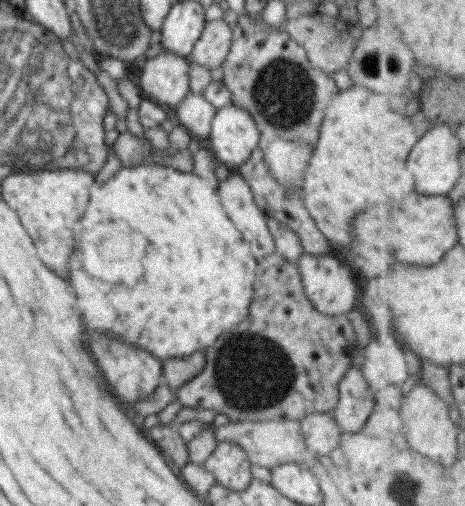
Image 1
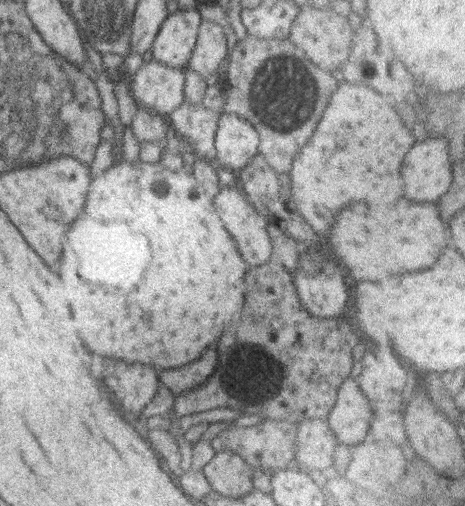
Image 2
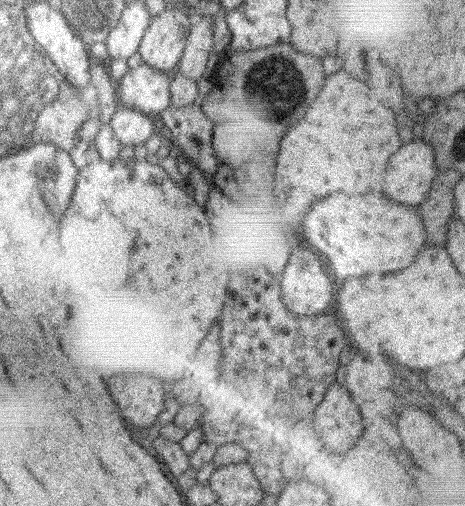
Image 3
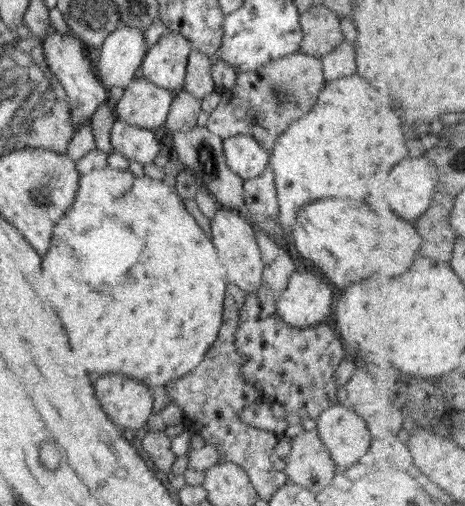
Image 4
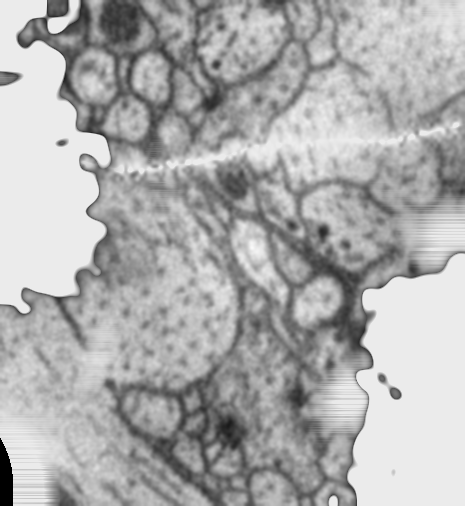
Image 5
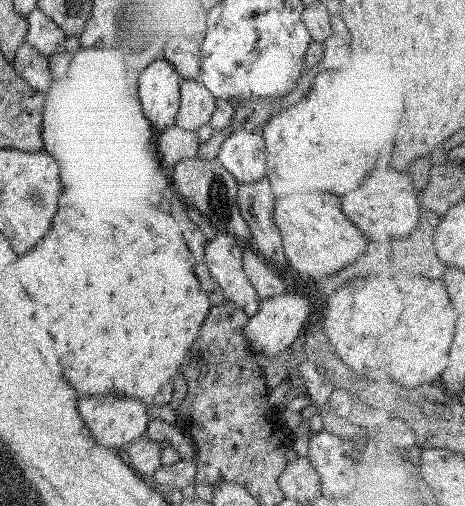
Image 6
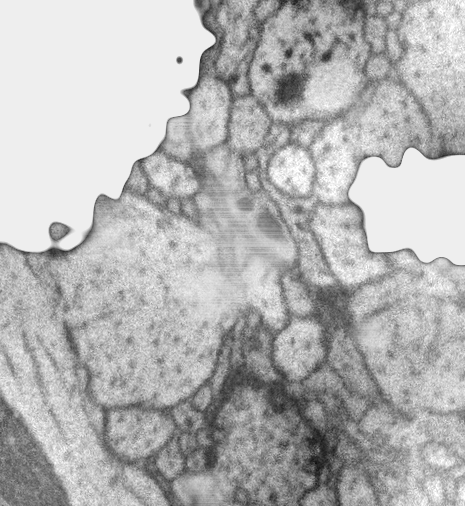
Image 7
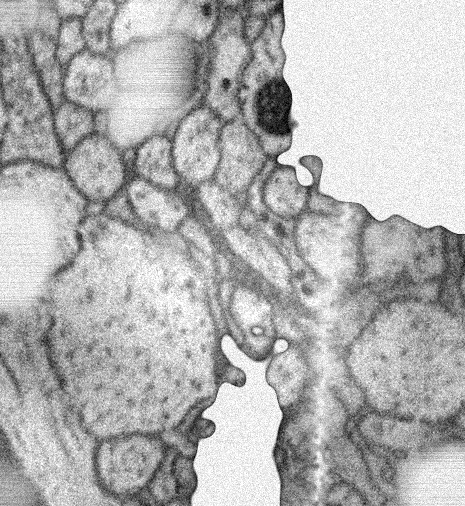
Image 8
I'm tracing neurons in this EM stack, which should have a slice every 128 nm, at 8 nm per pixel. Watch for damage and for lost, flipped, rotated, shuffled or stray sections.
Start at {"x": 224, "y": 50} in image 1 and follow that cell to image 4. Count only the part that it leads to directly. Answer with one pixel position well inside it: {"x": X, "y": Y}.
{"x": 198, "y": 81}

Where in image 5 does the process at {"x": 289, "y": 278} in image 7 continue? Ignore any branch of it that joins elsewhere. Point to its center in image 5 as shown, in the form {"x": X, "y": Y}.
{"x": 295, "y": 267}

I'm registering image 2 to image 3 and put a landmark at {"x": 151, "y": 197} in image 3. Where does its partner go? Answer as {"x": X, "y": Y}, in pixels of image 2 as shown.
{"x": 159, "y": 203}

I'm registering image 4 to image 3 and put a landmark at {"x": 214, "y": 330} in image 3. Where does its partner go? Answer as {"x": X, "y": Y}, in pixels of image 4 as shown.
{"x": 222, "y": 336}

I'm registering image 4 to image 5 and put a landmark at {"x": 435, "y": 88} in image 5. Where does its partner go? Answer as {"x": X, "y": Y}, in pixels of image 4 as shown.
{"x": 445, "y": 108}

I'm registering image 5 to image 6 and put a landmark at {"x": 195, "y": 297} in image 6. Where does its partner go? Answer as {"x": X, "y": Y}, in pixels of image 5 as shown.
{"x": 219, "y": 295}

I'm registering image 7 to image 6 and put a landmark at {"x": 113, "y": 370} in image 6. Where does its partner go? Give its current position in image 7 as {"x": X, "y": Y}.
{"x": 149, "y": 373}

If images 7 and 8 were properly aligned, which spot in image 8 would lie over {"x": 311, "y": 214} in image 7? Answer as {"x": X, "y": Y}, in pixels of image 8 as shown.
{"x": 307, "y": 232}

